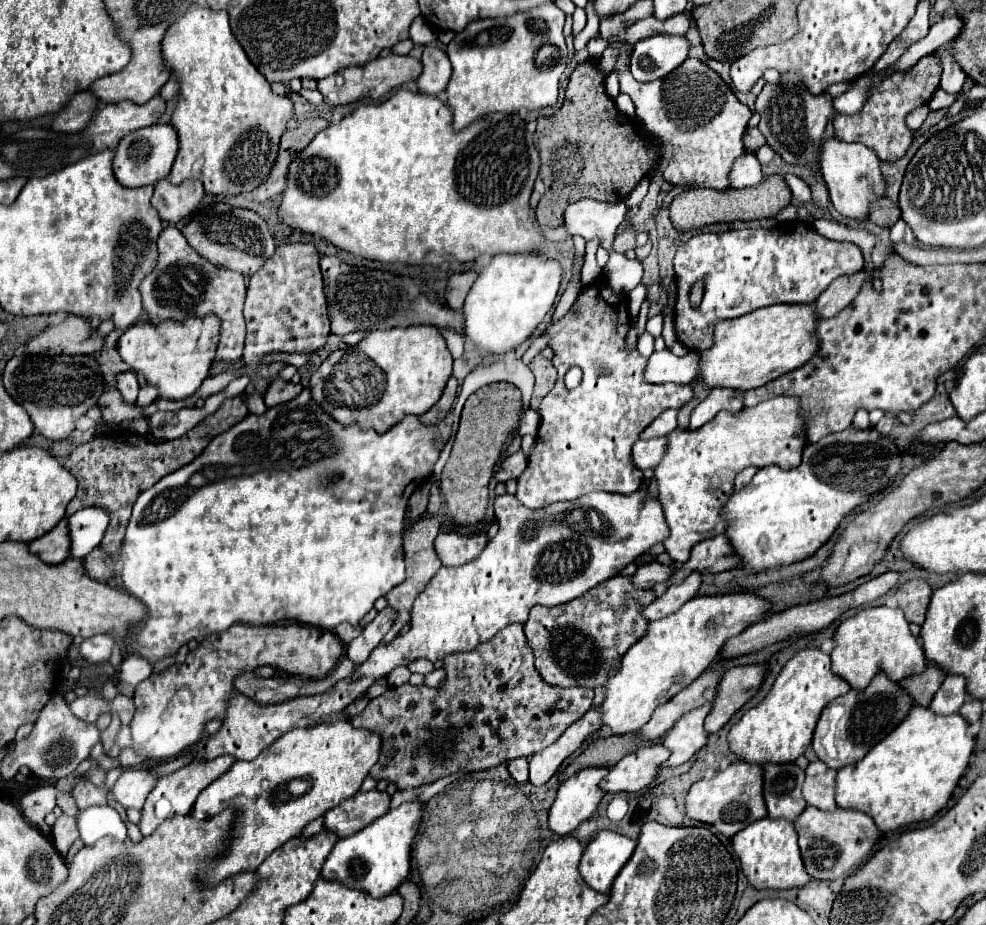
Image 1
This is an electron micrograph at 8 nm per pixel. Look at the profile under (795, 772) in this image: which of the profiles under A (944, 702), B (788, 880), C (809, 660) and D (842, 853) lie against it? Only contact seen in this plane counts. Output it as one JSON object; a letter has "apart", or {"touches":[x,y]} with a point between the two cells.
{"A":"apart","B":{"touches":[780,818]},"C":{"touches":[778,762]},"D":{"touches":[800,814]}}

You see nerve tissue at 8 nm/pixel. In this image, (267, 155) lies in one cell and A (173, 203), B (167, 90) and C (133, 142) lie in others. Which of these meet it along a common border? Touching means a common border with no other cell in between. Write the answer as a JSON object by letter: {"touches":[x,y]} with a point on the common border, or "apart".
{"A":{"touches":[186,179]},"B":{"touches":[178,84]},"C":{"touches":[177,148]}}

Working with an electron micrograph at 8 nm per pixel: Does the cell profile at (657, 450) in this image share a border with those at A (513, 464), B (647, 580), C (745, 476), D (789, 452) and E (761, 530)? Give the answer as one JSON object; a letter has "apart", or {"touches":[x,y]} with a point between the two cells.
{"A":"apart","B":"apart","C":"apart","D":{"touches":[662,455]},"E":"apart"}

